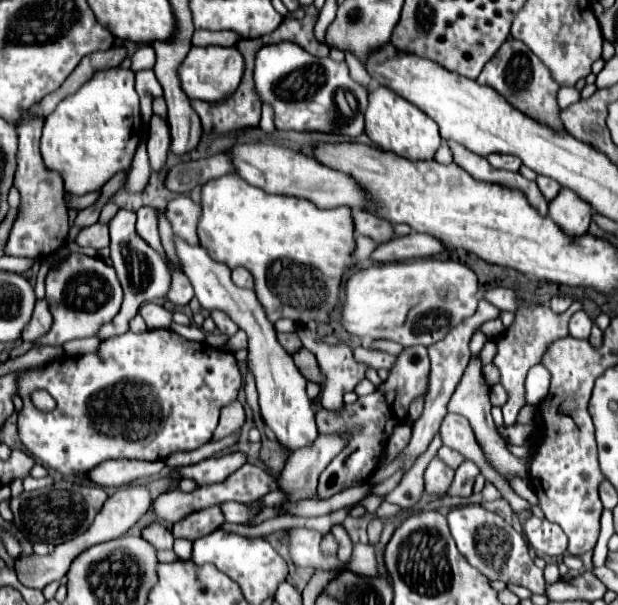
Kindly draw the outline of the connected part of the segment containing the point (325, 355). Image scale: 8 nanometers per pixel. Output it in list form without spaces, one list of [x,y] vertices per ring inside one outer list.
[[[297,327],[297,333],[303,347],[313,351],[325,373],[321,405],[327,409],[341,409],[343,393],[351,391],[365,377],[367,365],[357,363],[345,343],[323,343],[307,327]]]

